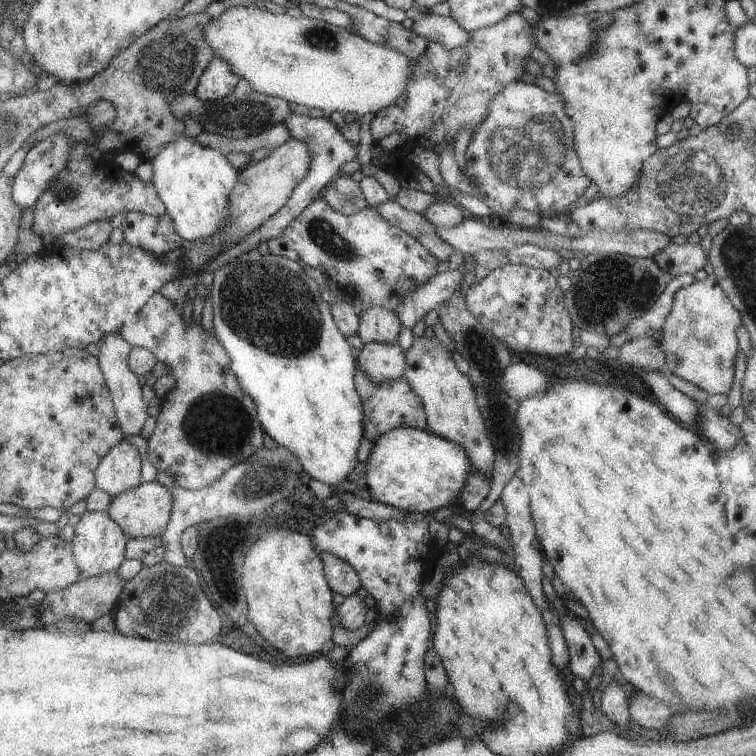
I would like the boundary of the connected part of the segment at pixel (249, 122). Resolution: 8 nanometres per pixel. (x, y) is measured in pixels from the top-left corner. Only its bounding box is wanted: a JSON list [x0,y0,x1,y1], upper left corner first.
[170,78,291,139]

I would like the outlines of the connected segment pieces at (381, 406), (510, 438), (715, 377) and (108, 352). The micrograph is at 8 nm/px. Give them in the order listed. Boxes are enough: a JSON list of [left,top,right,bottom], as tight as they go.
[[355,365,427,442],[436,286,521,546],[658,274,741,394],[97,332,147,435]]

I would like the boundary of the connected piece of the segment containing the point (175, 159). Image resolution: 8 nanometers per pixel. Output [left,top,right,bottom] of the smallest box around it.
[149,134,238,243]

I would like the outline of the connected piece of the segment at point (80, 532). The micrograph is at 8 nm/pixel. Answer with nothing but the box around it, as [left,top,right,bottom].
[72,511,128,580]

